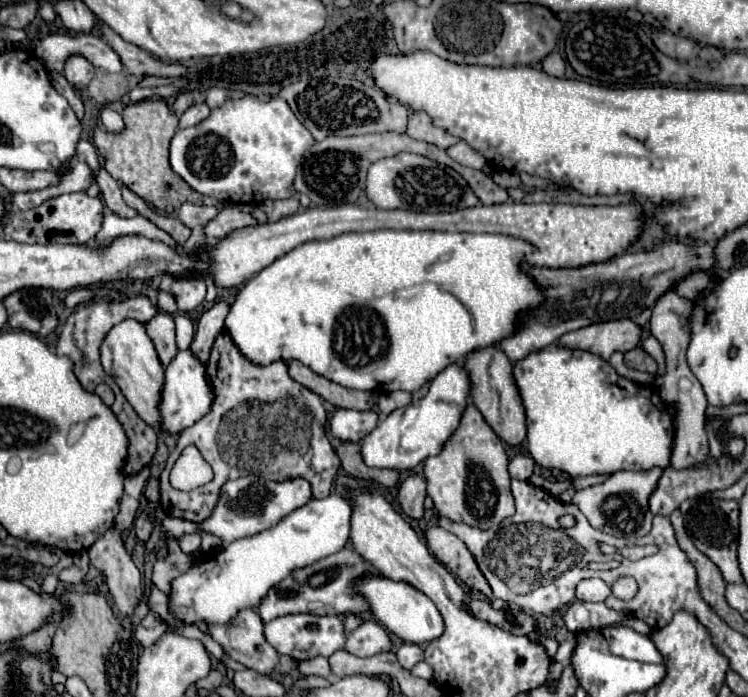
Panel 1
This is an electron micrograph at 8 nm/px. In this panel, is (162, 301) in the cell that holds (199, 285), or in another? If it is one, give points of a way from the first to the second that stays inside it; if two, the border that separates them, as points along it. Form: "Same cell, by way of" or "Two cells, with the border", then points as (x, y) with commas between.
Two cells, with the border (159, 293), (166, 292), (167, 294), (172, 294), (175, 297), (179, 314)

